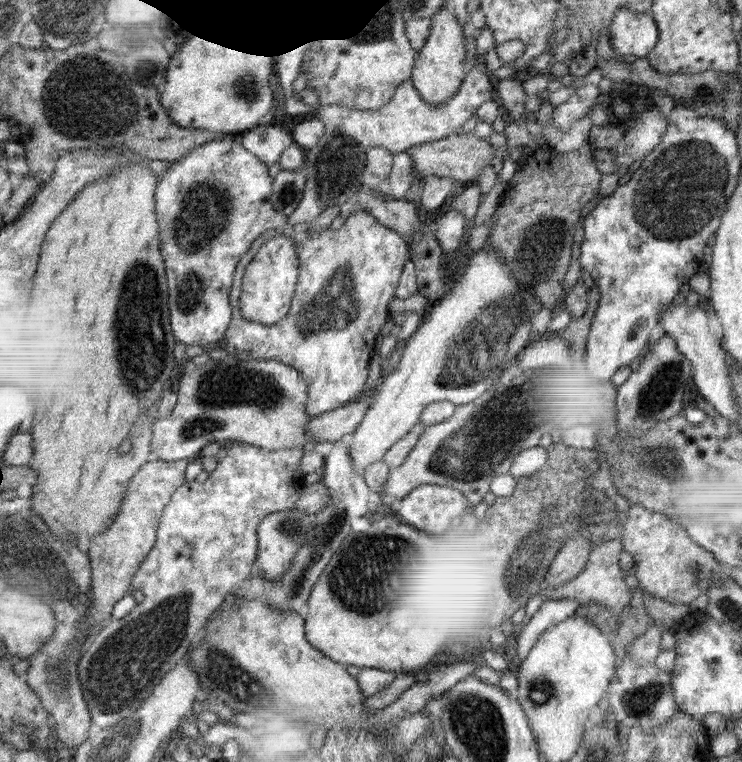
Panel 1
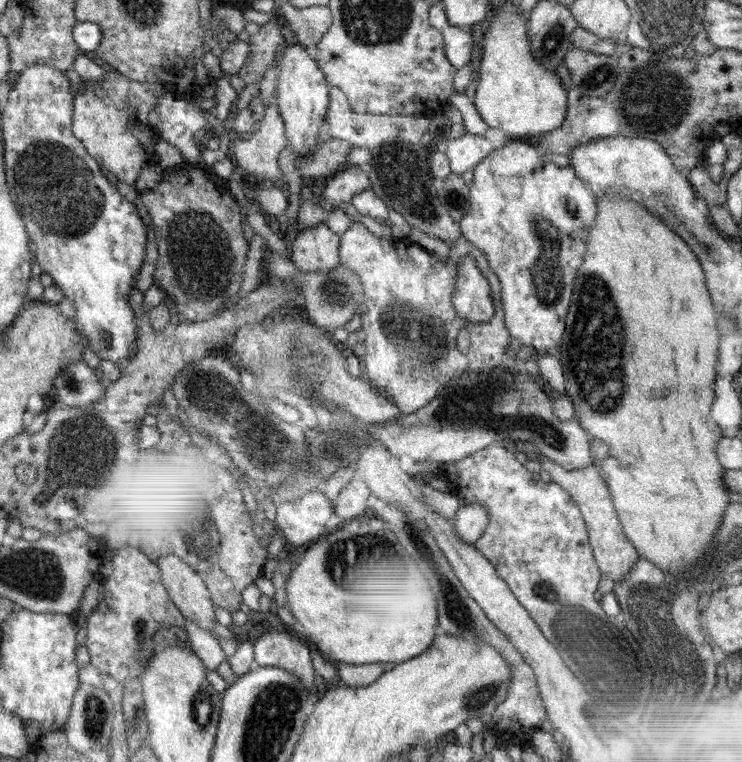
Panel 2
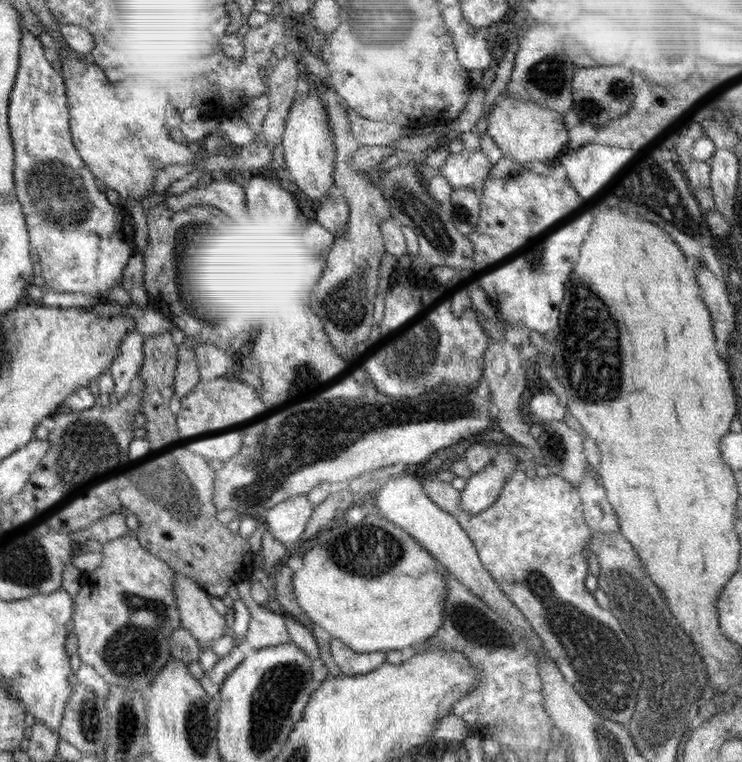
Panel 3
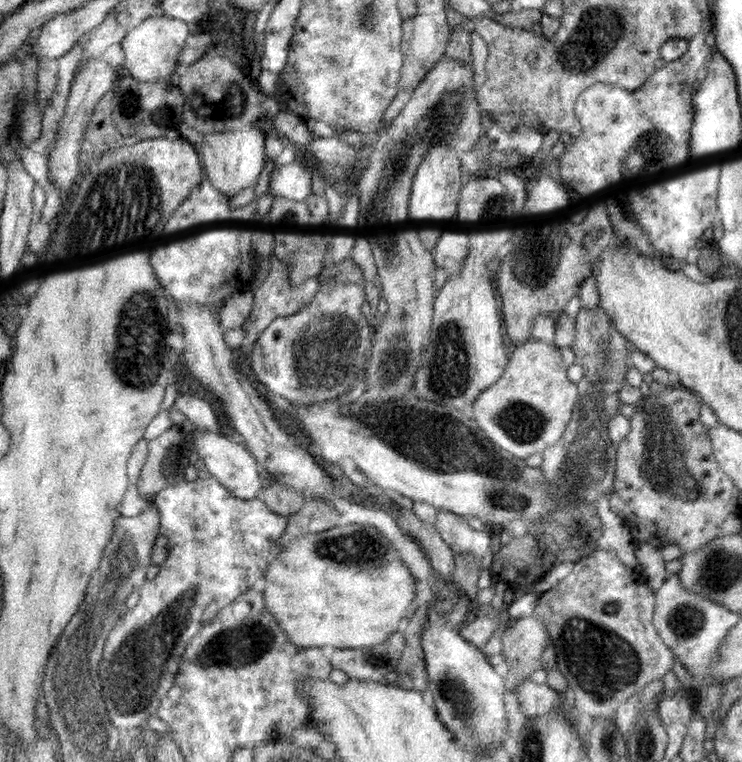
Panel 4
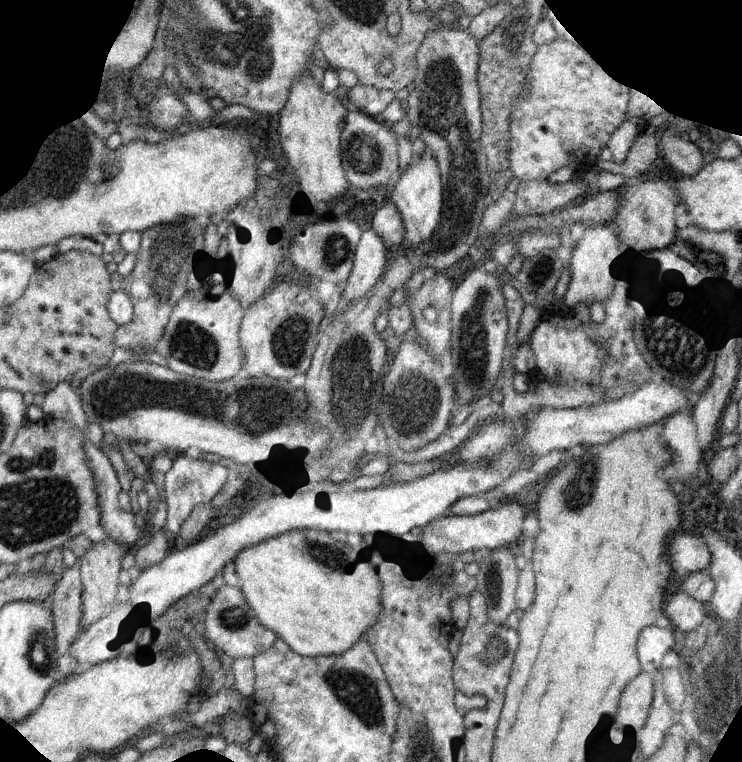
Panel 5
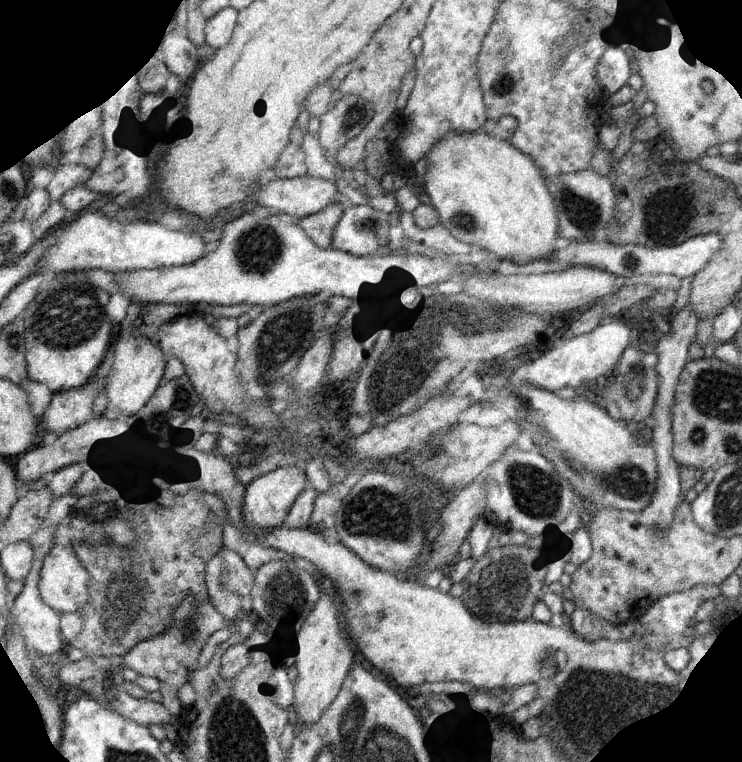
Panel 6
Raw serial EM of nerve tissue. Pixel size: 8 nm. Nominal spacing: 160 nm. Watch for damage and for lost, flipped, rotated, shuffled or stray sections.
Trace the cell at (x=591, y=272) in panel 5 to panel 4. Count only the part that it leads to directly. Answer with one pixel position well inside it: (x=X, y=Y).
(x=231, y=162)

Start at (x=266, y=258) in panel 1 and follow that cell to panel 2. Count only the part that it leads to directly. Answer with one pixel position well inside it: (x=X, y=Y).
(x=473, y=301)

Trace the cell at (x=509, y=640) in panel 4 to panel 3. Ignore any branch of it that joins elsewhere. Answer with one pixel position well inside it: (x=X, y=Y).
(x=199, y=618)

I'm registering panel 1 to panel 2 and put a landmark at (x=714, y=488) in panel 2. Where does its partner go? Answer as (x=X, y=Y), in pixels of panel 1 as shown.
(x=27, y=488)

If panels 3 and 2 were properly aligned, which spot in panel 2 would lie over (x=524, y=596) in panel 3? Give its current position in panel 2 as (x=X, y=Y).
(x=529, y=604)

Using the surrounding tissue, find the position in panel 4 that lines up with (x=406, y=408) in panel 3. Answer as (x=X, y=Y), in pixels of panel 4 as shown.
(x=326, y=406)

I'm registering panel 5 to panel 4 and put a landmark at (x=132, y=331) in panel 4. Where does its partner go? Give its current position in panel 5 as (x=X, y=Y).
(x=590, y=473)

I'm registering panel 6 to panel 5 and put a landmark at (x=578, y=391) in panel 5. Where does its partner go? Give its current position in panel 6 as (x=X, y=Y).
(x=185, y=290)

